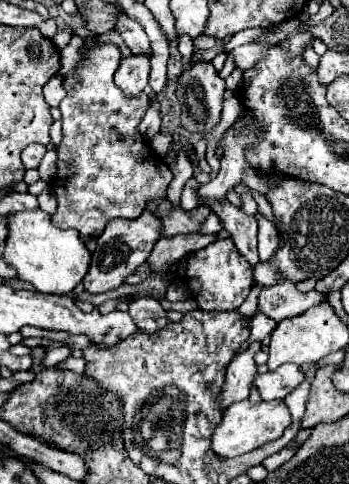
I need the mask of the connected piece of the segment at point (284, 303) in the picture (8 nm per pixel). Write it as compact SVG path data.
M280 281L278 285L272 285L270 289L262 289L258 297L258 307L264 315L268 315L274 321L282 321L288 317L298 317L304 311L308 311L314 305L326 303L326 293L300 293L296 285L290 285L290 281Z

